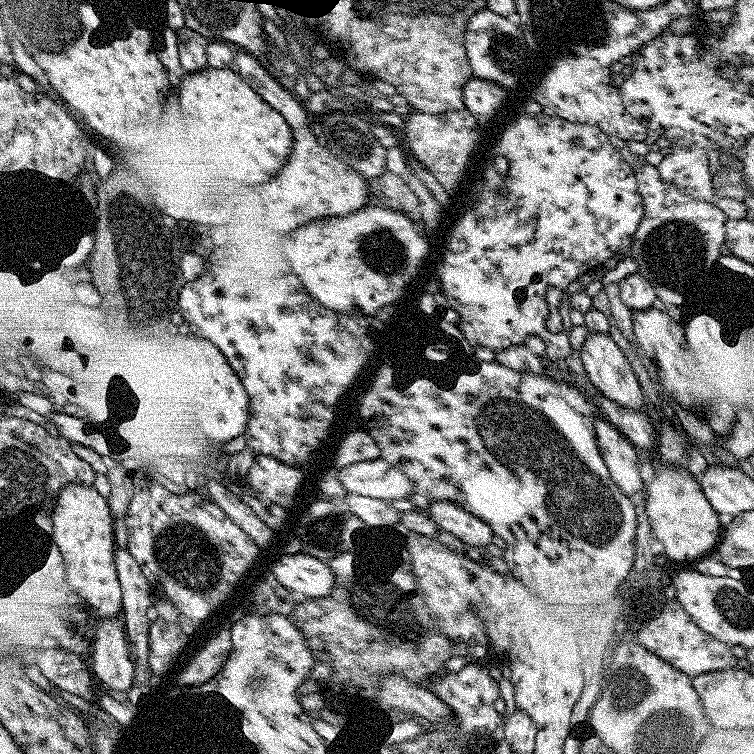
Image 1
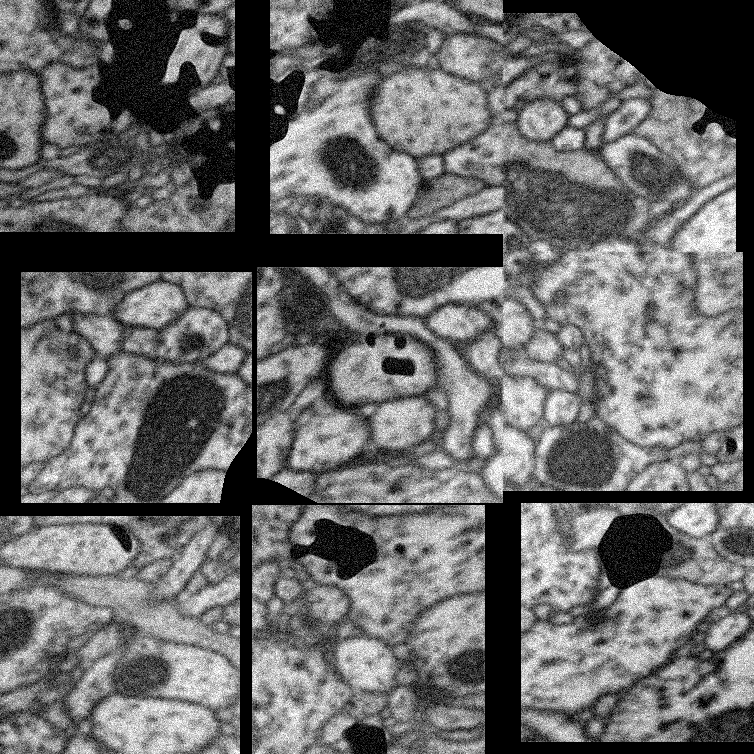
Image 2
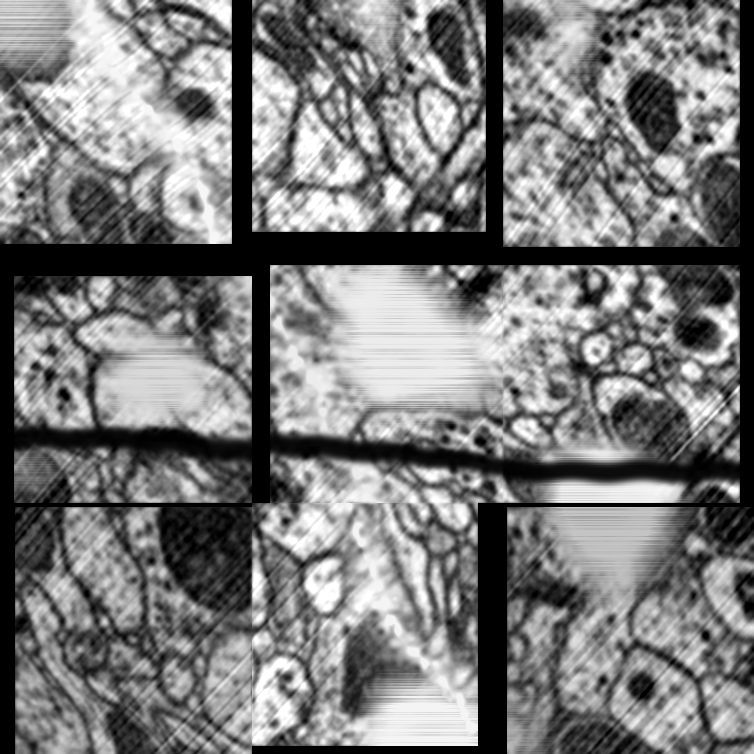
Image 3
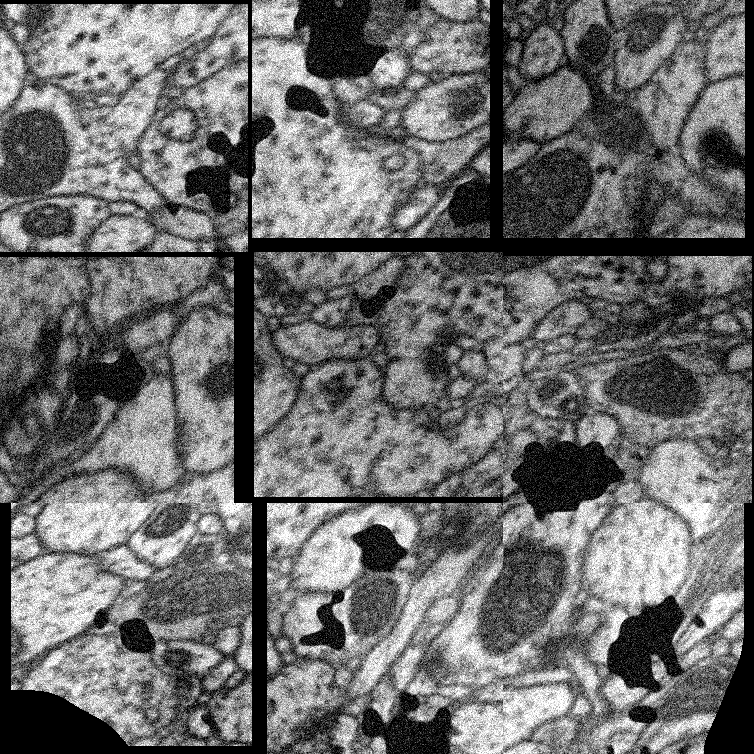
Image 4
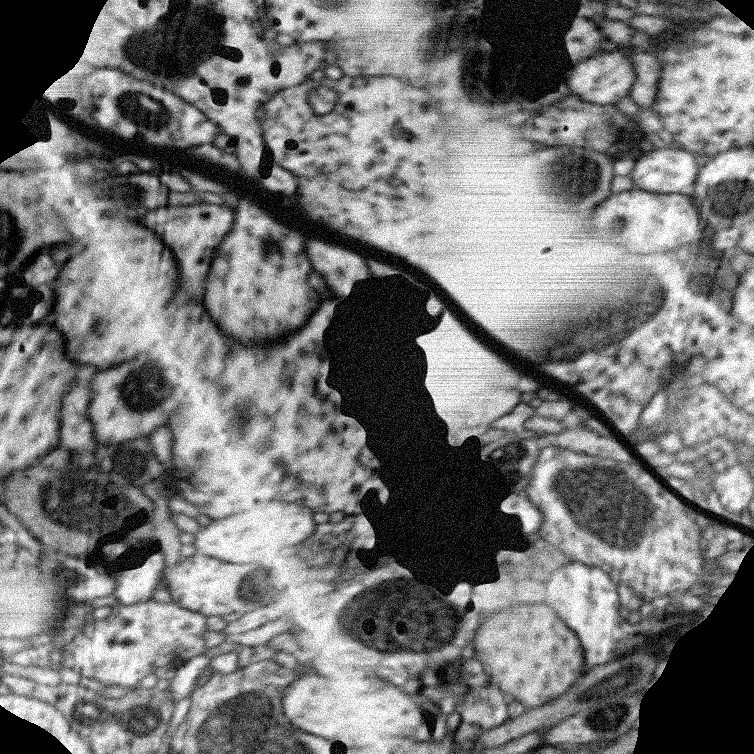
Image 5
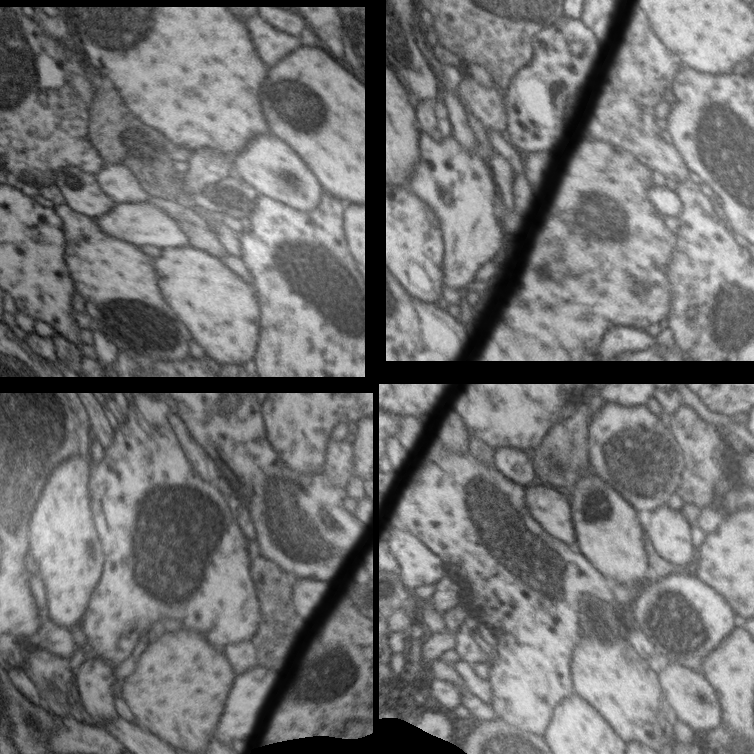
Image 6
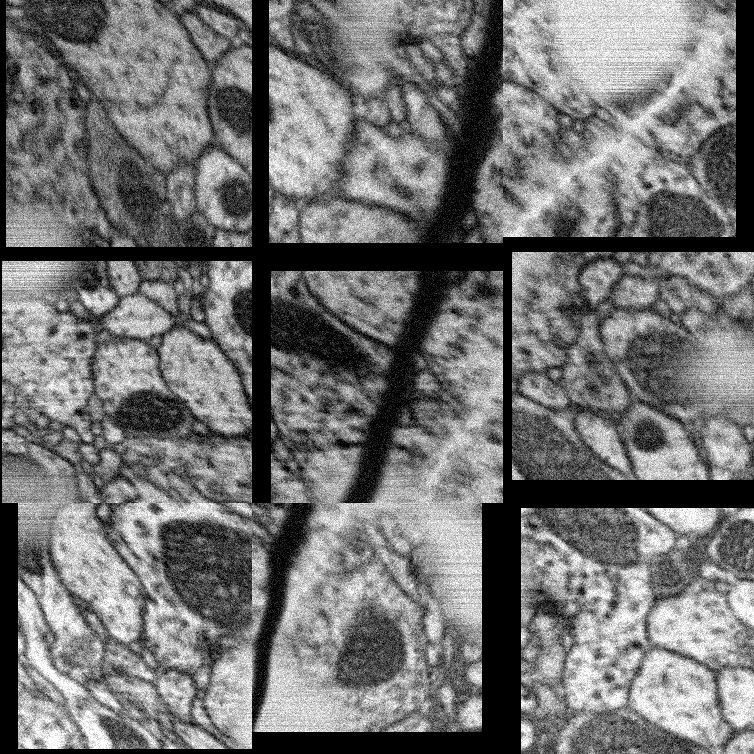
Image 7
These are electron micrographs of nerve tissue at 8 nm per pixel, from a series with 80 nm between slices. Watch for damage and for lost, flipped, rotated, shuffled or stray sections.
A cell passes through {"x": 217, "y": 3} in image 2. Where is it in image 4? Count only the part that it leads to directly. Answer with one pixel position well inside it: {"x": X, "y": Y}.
{"x": 120, "y": 561}

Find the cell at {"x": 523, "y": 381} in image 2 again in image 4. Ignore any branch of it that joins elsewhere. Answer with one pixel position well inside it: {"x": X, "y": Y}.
{"x": 453, "y": 46}

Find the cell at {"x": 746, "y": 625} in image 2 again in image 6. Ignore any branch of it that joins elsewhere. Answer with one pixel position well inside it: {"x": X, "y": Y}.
{"x": 420, "y": 568}

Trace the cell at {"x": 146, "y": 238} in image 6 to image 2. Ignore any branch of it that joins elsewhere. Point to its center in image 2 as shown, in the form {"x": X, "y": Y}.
{"x": 543, "y": 119}

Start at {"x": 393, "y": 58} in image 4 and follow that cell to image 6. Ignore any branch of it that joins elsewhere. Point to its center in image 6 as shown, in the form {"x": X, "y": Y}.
{"x": 632, "y": 390}

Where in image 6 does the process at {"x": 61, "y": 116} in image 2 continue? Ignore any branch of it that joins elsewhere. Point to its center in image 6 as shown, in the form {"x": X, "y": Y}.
{"x": 453, "y": 181}

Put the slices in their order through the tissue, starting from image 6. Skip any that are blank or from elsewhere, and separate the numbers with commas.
6, 7, 3, 5, 4, 1, 2

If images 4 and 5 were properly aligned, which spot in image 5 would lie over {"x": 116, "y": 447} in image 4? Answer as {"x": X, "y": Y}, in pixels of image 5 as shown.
{"x": 165, "y": 229}

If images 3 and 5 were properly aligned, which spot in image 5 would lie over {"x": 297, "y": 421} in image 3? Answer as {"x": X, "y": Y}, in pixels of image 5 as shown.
{"x": 307, "y": 485}

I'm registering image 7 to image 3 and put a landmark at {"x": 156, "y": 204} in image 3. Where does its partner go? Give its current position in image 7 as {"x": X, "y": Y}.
{"x": 191, "y": 195}

